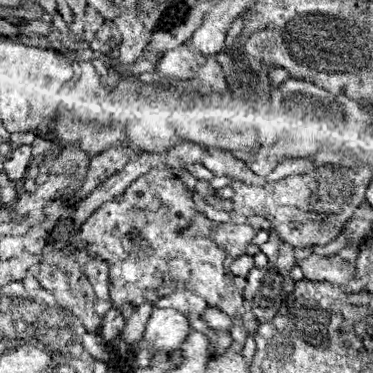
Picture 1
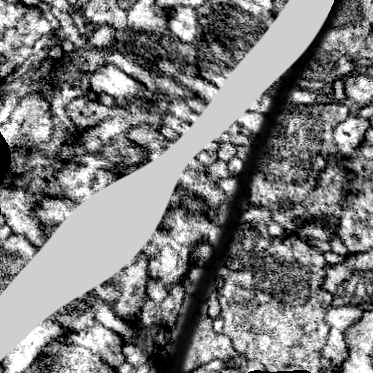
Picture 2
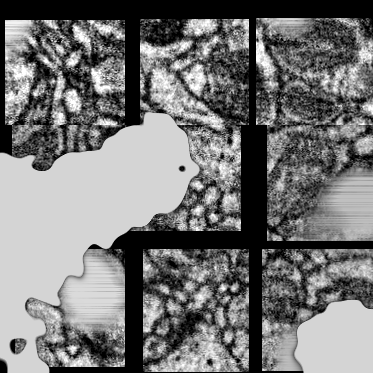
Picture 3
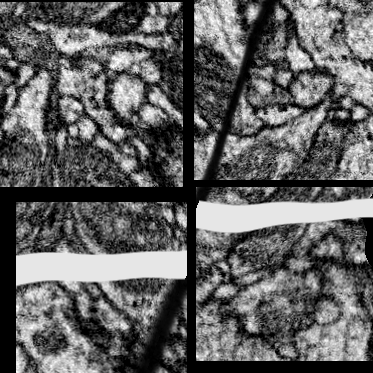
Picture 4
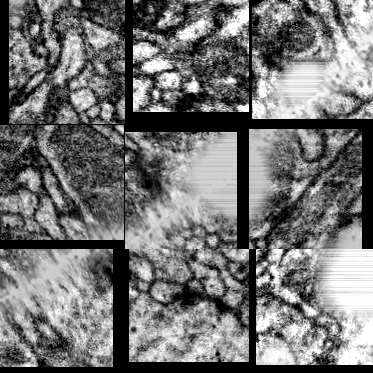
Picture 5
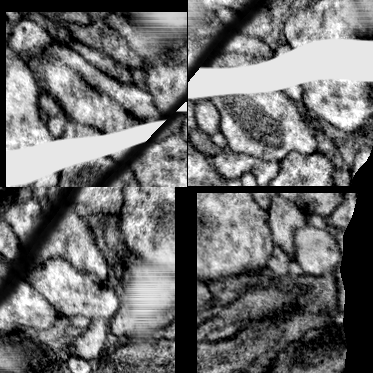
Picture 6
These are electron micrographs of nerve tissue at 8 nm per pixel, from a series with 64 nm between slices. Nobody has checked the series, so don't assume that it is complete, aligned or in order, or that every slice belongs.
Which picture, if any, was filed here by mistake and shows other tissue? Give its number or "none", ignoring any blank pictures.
6

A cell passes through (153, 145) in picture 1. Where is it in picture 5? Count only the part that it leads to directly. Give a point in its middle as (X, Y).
(84, 100)

